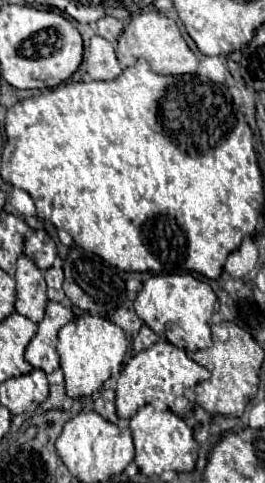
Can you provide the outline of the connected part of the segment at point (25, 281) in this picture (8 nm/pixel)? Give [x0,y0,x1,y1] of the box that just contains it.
[16,254,46,322]

